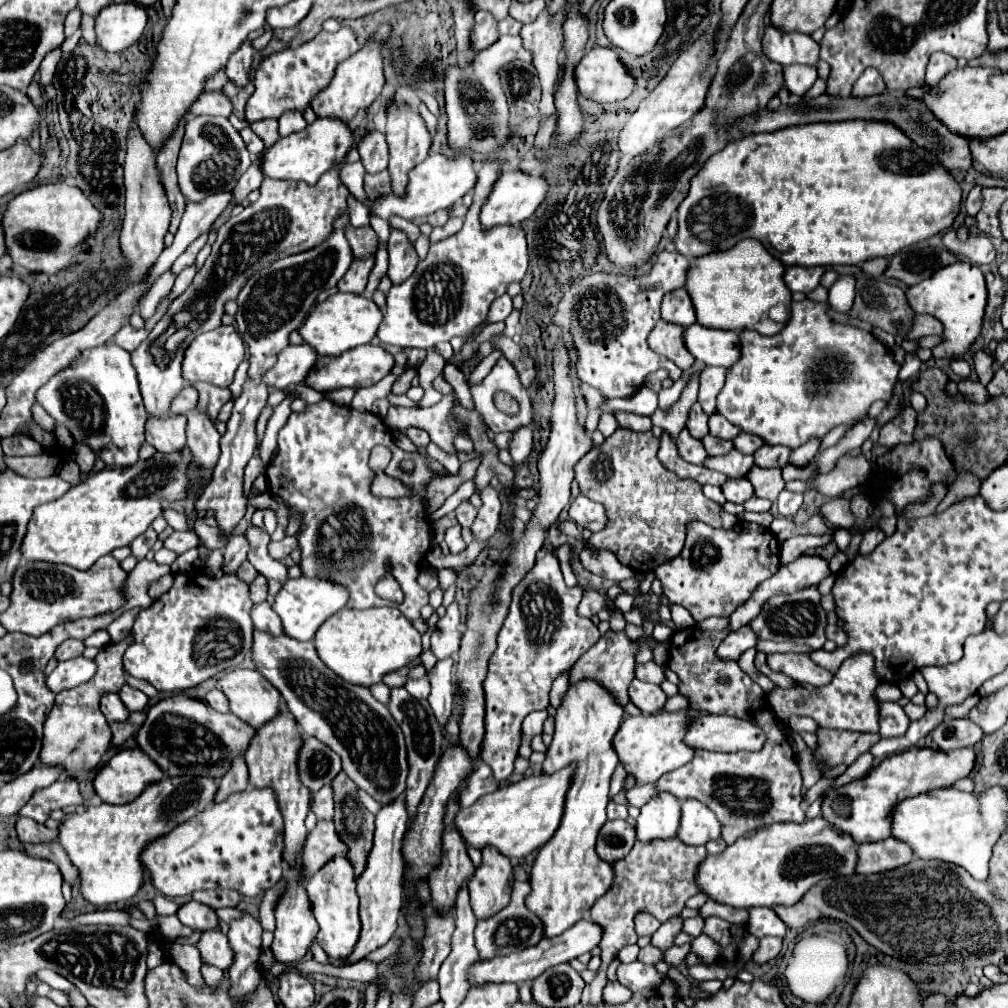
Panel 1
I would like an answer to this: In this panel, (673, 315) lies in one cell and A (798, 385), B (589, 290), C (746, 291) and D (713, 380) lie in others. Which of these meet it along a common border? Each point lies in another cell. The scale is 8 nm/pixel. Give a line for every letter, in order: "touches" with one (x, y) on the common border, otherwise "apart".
A: apart
B: touches (664, 296)
C: touches (692, 302)
D: apart

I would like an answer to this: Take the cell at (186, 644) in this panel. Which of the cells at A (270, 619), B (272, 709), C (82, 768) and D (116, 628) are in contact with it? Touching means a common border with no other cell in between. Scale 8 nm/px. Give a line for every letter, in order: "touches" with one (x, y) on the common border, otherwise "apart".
A: touches (250, 616)
B: touches (230, 670)
C: touches (124, 653)
D: touches (135, 619)

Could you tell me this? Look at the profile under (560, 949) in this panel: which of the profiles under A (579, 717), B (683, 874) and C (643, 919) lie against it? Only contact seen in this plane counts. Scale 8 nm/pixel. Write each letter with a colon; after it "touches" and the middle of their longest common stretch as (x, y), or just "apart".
A: touches (566, 930)
B: touches (599, 926)
C: apart

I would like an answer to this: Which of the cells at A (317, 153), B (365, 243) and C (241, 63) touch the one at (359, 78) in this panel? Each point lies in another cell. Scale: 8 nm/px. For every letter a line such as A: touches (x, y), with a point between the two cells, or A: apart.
A: touches (333, 117)
B: apart
C: apart

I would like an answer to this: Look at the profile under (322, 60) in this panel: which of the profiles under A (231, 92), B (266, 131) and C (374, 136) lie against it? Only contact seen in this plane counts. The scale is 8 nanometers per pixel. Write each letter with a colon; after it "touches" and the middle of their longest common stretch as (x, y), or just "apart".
A: touches (246, 102)
B: touches (265, 119)
C: apart

